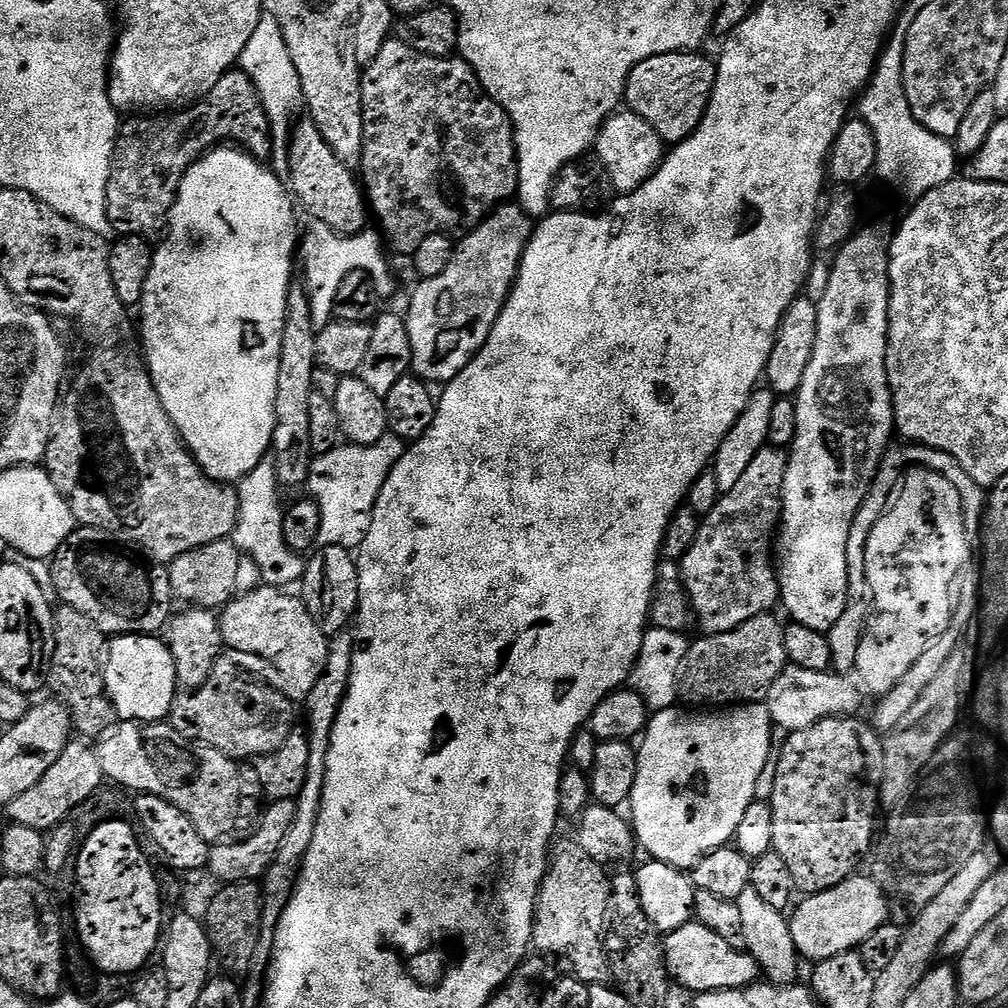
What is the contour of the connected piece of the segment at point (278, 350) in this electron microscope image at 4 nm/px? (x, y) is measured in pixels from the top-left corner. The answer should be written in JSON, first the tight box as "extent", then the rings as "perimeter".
{"extent":[138,146,298,482],"perimeter":[[[217,146],[211,152],[204,153],[189,168],[188,173],[184,175],[183,182],[180,183],[172,214],[168,218],[166,235],[159,241],[159,243],[161,242],[160,248],[158,244],[153,251],[150,274],[146,278],[146,290],[138,305],[140,320],[144,323],[145,353],[143,352],[143,355],[146,357],[148,373],[152,375],[152,381],[158,390],[158,398],[162,398],[162,406],[166,410],[166,414],[170,414],[174,426],[188,446],[188,451],[200,463],[204,472],[217,482],[238,482],[243,476],[250,474],[250,470],[254,470],[254,466],[265,463],[272,446],[272,435],[276,425],[278,362],[282,354],[286,298],[288,297],[288,288],[294,283],[292,255],[295,252],[297,255],[298,252],[298,244],[296,248],[297,209],[294,207],[293,197],[290,195],[285,181],[283,184],[270,169],[264,167],[268,166],[239,147]]]}

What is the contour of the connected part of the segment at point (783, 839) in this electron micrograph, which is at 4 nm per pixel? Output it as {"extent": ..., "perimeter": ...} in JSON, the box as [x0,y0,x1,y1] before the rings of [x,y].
{"extent":[770,716,884,893],"perimeter":[[[828,716],[822,722],[814,722],[814,726],[806,726],[806,730],[787,733],[778,748],[778,755],[774,760],[774,790],[770,801],[772,813],[774,814],[774,842],[772,843],[772,851],[778,854],[778,858],[782,858],[782,862],[786,862],[786,867],[790,870],[790,878],[794,878],[796,887],[801,893],[825,892],[834,886],[838,886],[843,880],[847,880],[849,876],[853,875],[859,869],[856,867],[859,866],[860,859],[864,855],[866,855],[865,857],[869,855],[870,849],[877,839],[878,820],[876,824],[876,815],[882,812],[880,783],[882,782],[884,741],[881,733],[871,723],[868,724],[863,724],[860,718],[856,716]]]}

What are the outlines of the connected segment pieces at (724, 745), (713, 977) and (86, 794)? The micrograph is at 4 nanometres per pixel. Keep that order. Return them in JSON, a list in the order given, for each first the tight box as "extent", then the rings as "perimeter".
[{"extent":[630,702,774,870],"perimeter":[[[764,702],[738,704],[727,710],[685,710],[673,706],[655,713],[638,744],[636,777],[630,797],[630,823],[639,847],[643,851],[645,848],[651,859],[681,870],[695,868],[703,856],[725,847],[735,837],[742,814],[746,814],[755,801],[759,775],[769,767],[774,752],[771,744],[773,727]]]},{"extent":[663,922,762,993],"perimeter":[[[698,922],[687,924],[667,933],[663,942],[664,965],[668,967],[669,977],[675,983],[677,980],[682,987],[689,988],[689,993],[746,988],[761,979],[762,973],[756,959],[737,945],[726,942],[726,938],[714,934],[710,926],[702,926]]]},{"extent":[7,742,106,833],"perimeter":[[[69,742],[62,750],[58,762],[54,762],[54,766],[50,766],[50,770],[46,770],[46,774],[42,774],[42,778],[38,778],[38,782],[34,782],[34,786],[26,790],[26,794],[8,803],[7,819],[11,823],[30,826],[34,830],[47,833],[69,819],[80,803],[86,802],[88,798],[101,790],[106,777],[96,757],[95,747],[88,742],[76,743]]]}]

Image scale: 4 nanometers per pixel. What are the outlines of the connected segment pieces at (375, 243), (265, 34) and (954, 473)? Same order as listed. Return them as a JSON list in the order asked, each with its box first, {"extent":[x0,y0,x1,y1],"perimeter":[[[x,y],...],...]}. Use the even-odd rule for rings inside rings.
[{"extent":[302,222,397,329],"perimeter":[[[319,222],[313,223],[311,226],[313,228],[312,233],[308,236],[308,245],[305,248],[303,245],[302,248],[302,256],[304,252],[302,283],[308,289],[310,312],[317,329],[324,328],[327,324],[332,323],[334,319],[332,314],[334,298],[338,294],[338,286],[342,286],[342,278],[346,278],[346,274],[350,274],[354,270],[362,268],[364,271],[372,273],[372,281],[381,298],[388,298],[388,296],[395,294],[395,278],[397,279],[397,277],[394,275],[394,268],[390,260],[384,257],[384,248],[380,245],[381,237],[379,235],[376,237],[371,230],[368,230],[357,235],[355,239],[343,240],[339,232],[325,228]]]},{"extent":[238,12,302,150],"perimeter":[[[269,12],[261,13],[258,30],[254,30],[250,42],[246,42],[246,50],[242,50],[238,68],[254,82],[256,92],[259,93],[260,101],[268,114],[268,127],[272,129],[275,147],[280,150],[287,149],[294,121],[297,119],[296,111],[302,108],[302,93],[298,70],[294,66],[294,58],[290,56],[290,50],[286,46],[282,26],[278,25],[278,20]]]},{"extent":[846,443,986,576],"perimeter":[[[909,443],[904,447],[908,448],[892,446],[885,452],[883,460],[880,461],[880,467],[877,468],[876,475],[872,478],[872,483],[864,497],[862,506],[854,518],[854,526],[850,526],[850,538],[846,542],[846,562],[848,563],[848,572],[856,572],[856,576],[860,576],[860,548],[866,550],[868,529],[875,526],[880,520],[890,493],[901,483],[902,473],[913,466],[919,466],[928,469],[929,472],[938,473],[942,478],[946,478],[946,482],[950,482],[950,486],[954,486],[958,490],[962,510],[964,511],[966,538],[972,542],[981,535],[984,509],[986,507],[985,489],[980,488],[978,482],[974,482],[974,478],[970,478],[970,474],[966,474],[966,470],[962,470],[962,466],[958,466],[958,462],[954,462],[954,458],[950,458],[950,454],[939,452],[933,448],[926,448],[923,444]],[[888,491],[890,491],[889,496]],[[884,499],[886,499],[885,504]]]}]

